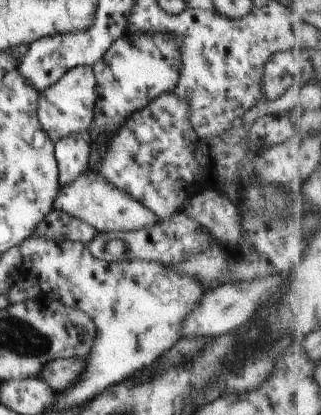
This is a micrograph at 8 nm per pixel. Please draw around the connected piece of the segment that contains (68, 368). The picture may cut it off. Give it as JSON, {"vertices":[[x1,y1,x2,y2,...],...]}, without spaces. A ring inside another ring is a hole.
{"vertices":[[77,356,54,359,42,367,39,377,43,378,45,383,48,383,49,387,57,393,62,392,70,388,83,373,86,367,84,359]]}

